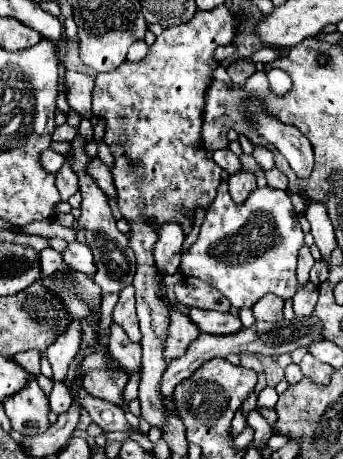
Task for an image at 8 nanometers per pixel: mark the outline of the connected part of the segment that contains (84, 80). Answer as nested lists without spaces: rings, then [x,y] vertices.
[[[66,72],[64,78],[64,90],[66,90],[66,100],[72,110],[76,110],[82,118],[92,118],[92,88],[94,88],[94,78],[78,72]]]

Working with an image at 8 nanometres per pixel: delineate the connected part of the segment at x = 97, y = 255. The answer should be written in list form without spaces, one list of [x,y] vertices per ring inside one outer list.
[[[80,148],[74,152],[72,160],[70,160],[70,166],[72,170],[78,174],[78,182],[80,182],[80,192],[82,192],[82,216],[78,218],[78,242],[86,244],[92,254],[94,254],[94,260],[96,260],[96,276],[94,276],[94,282],[100,286],[102,294],[118,294],[122,288],[126,288],[132,280],[132,274],[136,272],[136,260],[134,260],[134,254],[132,250],[128,248],[128,236],[122,234],[118,228],[116,228],[116,220],[110,212],[110,206],[108,206],[108,198],[104,196],[104,192],[98,188],[98,184],[84,172],[84,166],[86,162],[90,160],[90,156],[86,156],[86,152]]]

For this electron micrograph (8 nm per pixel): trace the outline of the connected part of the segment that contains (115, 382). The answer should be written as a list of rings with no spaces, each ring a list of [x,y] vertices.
[[[106,370],[106,374],[88,372],[82,380],[82,386],[90,396],[116,404],[116,406],[122,406],[126,382],[128,382],[128,376],[124,372],[108,372]]]

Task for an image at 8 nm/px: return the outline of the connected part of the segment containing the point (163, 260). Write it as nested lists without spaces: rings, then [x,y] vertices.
[[[164,224],[160,228],[160,238],[154,248],[154,260],[162,274],[176,274],[180,268],[180,252],[182,252],[184,234],[178,224]]]

